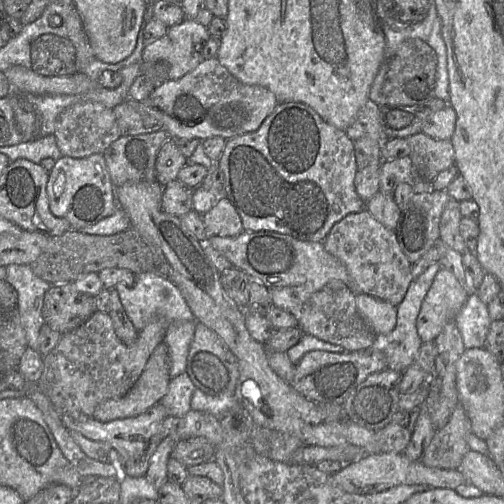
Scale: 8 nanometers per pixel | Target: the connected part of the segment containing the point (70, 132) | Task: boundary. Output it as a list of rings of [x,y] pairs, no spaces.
[[[79,101],[67,107],[58,117],[54,136],[62,156],[86,158],[104,151],[121,137],[112,108],[99,102]]]

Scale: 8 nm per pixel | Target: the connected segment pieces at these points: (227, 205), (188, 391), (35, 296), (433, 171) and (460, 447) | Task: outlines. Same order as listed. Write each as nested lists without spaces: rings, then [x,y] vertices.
[[[222,197],[211,210],[201,217],[208,237],[233,237],[244,231],[242,220],[227,197]]]
[[[187,372],[172,378],[167,394],[159,401],[170,416],[182,418],[191,408],[191,400],[196,387]]]
[[[11,264],[6,267],[6,282],[17,292],[17,308],[28,347],[39,352],[39,333],[44,325],[43,304],[50,283],[34,274],[29,265]]]
[[[423,132],[406,139],[416,176],[432,183],[441,171],[454,166],[455,150],[450,140],[436,140]]]
[[[458,404],[447,424],[435,430],[421,461],[429,467],[458,469],[470,450],[466,439],[470,432],[471,421],[462,404]]]

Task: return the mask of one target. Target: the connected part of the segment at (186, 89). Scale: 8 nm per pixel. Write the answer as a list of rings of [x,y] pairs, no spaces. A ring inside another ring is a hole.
[[[216,58],[202,60],[191,72],[177,80],[157,85],[145,101],[139,101],[158,119],[173,139],[200,139],[235,136],[256,131],[279,104],[267,88],[237,80]]]

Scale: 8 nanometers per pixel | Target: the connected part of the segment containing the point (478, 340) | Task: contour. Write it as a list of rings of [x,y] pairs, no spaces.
[[[477,294],[470,295],[455,318],[466,349],[485,346],[492,320],[488,307]]]

